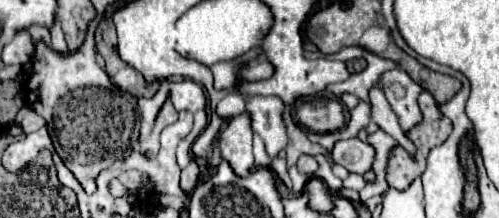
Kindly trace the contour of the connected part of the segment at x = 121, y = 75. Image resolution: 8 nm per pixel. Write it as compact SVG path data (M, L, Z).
M126 70L118 72L116 80L112 80L118 88L134 94L136 98L142 98L142 96L154 96L156 90L158 90L158 84L154 86L148 86L144 84L144 78L140 74L126 74Z

